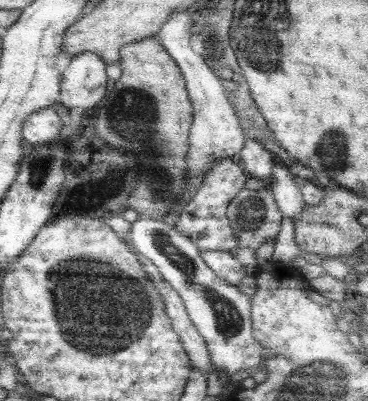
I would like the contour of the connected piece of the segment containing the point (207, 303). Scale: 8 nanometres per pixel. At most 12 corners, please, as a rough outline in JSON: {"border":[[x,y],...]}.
{"border":[[163,219],[130,246],[177,291],[214,371],[266,365],[251,301]]}

